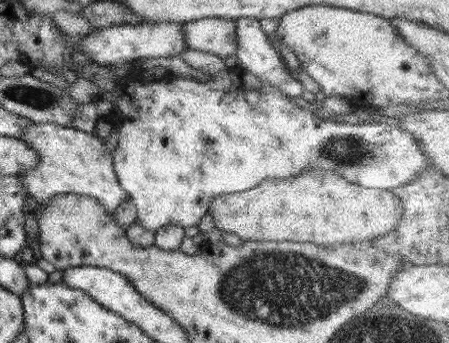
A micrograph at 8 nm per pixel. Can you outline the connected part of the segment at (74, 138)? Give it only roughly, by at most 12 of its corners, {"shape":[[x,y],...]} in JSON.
{"shape":[[33,123],[38,163],[19,175],[43,204],[65,193],[111,214],[127,200],[94,133]]}

